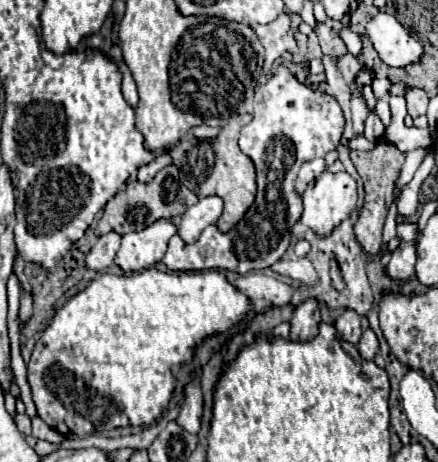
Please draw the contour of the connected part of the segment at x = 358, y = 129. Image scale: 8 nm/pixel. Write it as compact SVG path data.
M357 90L357 94L353 94L351 98L351 112L353 112L353 130L355 136L363 136L363 122L369 114L369 106L363 102L361 90Z

